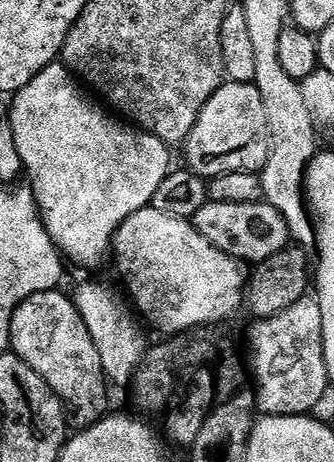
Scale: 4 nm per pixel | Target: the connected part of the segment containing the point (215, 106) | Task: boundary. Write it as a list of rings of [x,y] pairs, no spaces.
[[[223,82],[222,87],[212,93],[204,109],[200,109],[200,117],[196,117],[196,125],[192,125],[184,150],[185,166],[207,181],[224,173],[261,172],[270,152],[270,130],[260,89],[256,89],[253,83]]]

